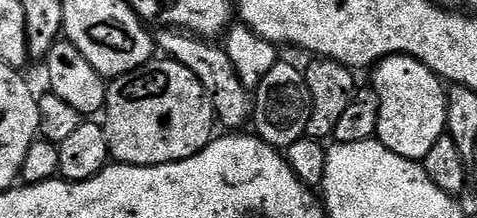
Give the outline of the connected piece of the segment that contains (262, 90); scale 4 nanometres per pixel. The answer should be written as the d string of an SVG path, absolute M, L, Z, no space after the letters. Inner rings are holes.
M278 61L254 89L254 98L250 103L250 123L256 126L255 134L262 142L277 149L287 149L294 145L294 141L307 136L311 112L312 98L304 71L292 63Z

